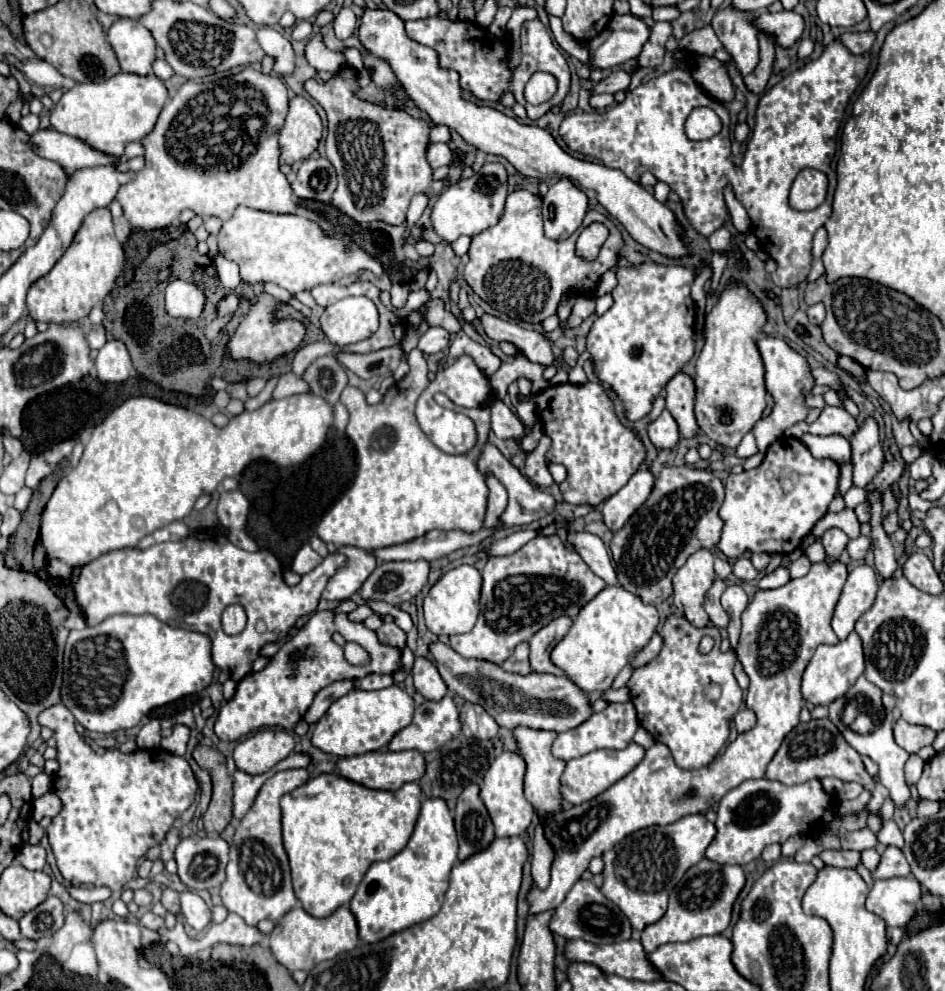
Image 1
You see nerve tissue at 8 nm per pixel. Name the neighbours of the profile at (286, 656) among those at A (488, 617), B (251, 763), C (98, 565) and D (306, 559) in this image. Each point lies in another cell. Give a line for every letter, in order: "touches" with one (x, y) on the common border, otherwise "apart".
A: apart
B: touches (265, 727)
C: touches (245, 676)
D: apart

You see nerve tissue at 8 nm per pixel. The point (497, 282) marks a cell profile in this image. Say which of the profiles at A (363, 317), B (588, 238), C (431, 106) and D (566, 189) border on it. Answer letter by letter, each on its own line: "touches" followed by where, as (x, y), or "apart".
A: apart
B: touches (599, 249)
C: touches (613, 220)
D: touches (564, 238)

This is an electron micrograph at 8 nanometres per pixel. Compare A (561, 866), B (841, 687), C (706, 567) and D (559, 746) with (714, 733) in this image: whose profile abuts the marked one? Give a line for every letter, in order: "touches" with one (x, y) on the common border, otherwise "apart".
A: touches (686, 768)
B: apart
C: touches (691, 622)
D: touches (635, 711)

